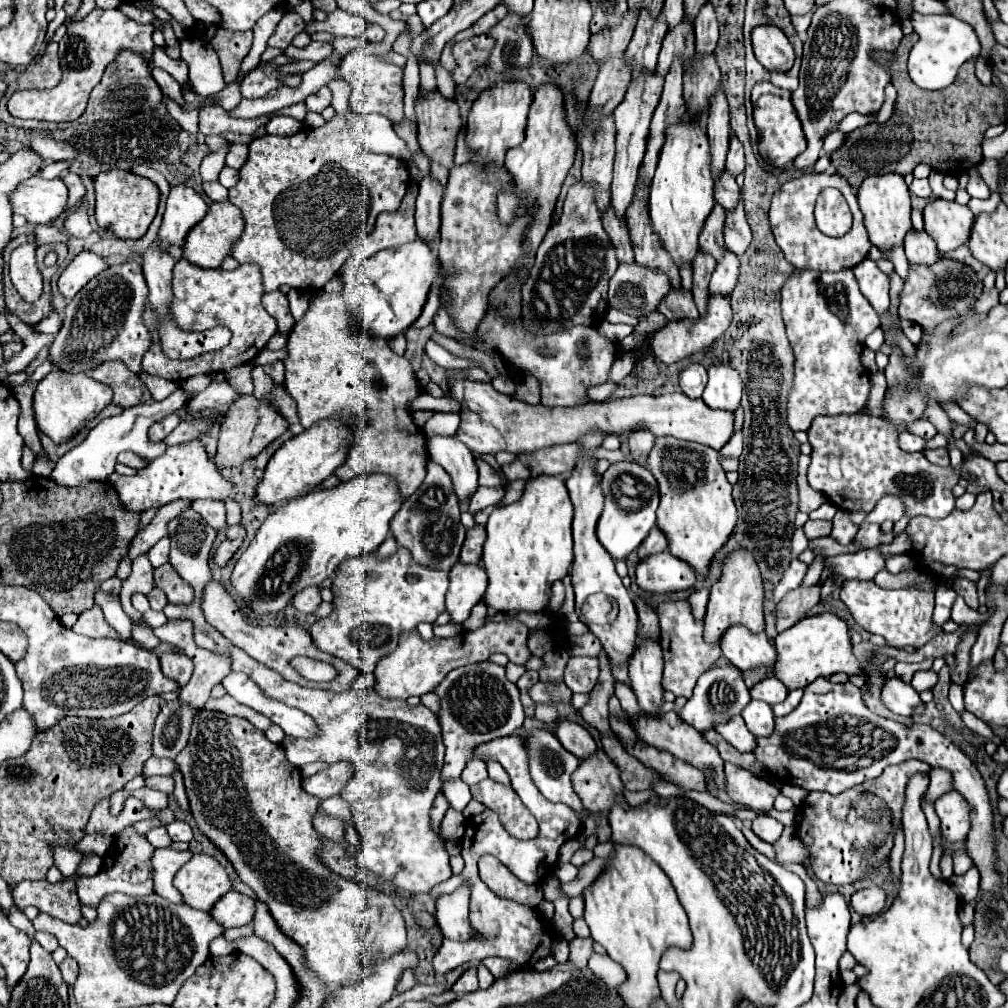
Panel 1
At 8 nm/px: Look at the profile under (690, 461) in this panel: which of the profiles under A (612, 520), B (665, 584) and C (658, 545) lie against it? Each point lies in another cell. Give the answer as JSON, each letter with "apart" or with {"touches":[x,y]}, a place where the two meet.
{"A":{"touches":[658,493]},"B":{"touches":[682,560]},"C":{"touches":[664,535]}}

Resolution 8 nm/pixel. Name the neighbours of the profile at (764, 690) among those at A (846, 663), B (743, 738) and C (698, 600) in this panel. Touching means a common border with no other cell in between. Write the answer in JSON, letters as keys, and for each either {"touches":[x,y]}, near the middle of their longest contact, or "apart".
{"A":{"touches":[781,681]},"B":"apart","C":"apart"}

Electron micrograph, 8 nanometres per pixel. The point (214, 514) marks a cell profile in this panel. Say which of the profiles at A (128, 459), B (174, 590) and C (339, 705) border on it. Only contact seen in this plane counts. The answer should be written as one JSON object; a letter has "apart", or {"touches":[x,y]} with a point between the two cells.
{"A":"apart","B":"apart","C":{"touches":[203,519]}}

